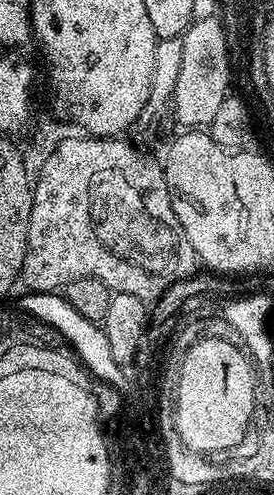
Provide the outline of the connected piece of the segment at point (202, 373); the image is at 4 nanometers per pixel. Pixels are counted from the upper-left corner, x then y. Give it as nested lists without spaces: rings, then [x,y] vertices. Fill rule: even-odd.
[[[199,338],[188,350],[186,368],[183,369],[183,384],[180,392],[180,421],[188,444],[201,448],[221,448],[223,445],[239,446],[246,434],[246,424],[256,415],[255,394],[257,384],[215,384],[215,372],[247,372],[253,366],[244,349],[222,338]]]

